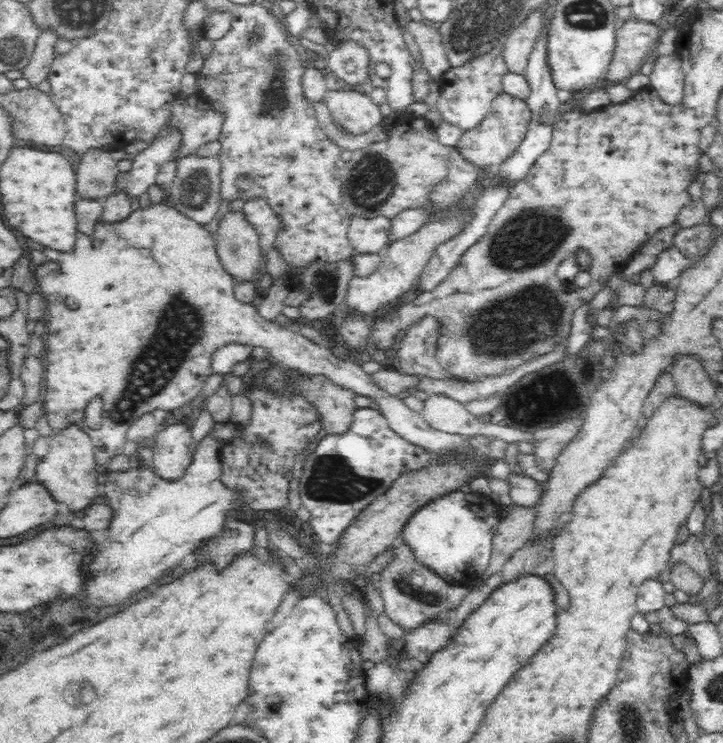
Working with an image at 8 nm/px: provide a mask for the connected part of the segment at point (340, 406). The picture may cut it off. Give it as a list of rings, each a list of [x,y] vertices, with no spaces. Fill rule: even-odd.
[[[269,355],[262,360],[249,361],[249,365],[250,368],[240,376],[245,390],[260,391],[260,393],[272,395],[272,397],[286,397],[291,393],[301,396],[315,410],[320,421],[320,427],[328,435],[344,434],[353,426],[353,416],[357,409],[354,404],[356,395],[351,391],[340,388],[340,386],[322,376],[299,375],[295,371],[286,369]]]

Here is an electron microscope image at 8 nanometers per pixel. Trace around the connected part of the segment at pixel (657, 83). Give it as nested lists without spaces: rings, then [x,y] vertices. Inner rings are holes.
[[[678,54],[660,56],[649,75],[649,88],[666,105],[676,106],[685,96],[686,77]]]

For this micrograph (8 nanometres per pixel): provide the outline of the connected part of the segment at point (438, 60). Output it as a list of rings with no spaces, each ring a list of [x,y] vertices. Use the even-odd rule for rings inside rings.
[[[400,12],[398,20],[401,28],[407,28],[419,47],[422,67],[432,78],[441,80],[443,75],[450,70],[451,64],[447,50],[443,47],[442,39],[438,35],[438,30],[428,27],[422,22],[411,20],[405,12]]]

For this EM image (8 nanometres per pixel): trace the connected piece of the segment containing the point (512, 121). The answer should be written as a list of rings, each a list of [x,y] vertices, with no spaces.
[[[502,92],[493,98],[490,112],[486,118],[473,129],[463,131],[457,146],[460,153],[466,157],[466,162],[474,163],[477,167],[503,164],[526,138],[531,120],[532,111],[525,97],[517,97],[512,93]]]

